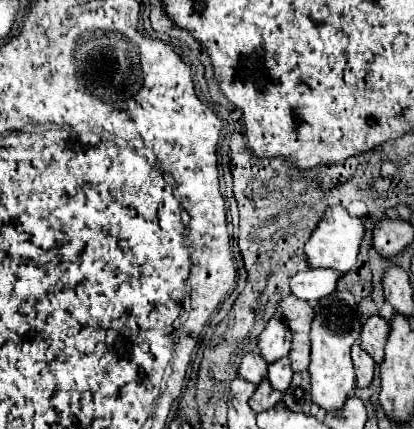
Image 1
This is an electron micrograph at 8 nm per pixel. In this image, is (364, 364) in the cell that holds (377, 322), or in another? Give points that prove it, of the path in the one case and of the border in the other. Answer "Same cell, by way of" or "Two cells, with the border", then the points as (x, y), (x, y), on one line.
Two cells, with the border (359, 340), (361, 346), (369, 353), (369, 356), (371, 356), (371, 358), (373, 358), (373, 360), (375, 360), (376, 363)

